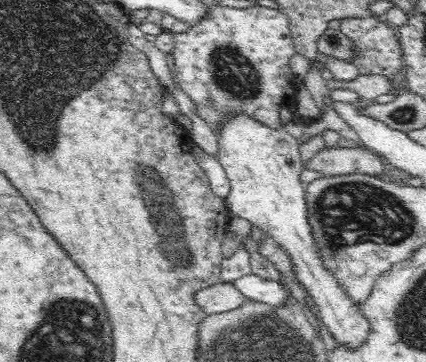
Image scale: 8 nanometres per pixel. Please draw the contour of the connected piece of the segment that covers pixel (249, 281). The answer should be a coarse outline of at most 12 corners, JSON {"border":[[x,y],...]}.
{"border":[[252,272],[233,279],[246,299],[283,307],[292,294]]}

